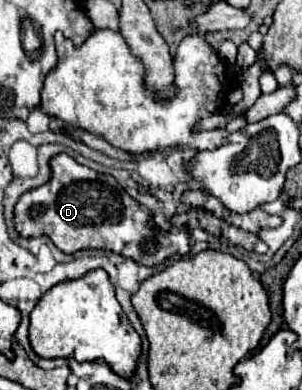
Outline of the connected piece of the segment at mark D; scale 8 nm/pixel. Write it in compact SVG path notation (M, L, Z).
M66 153L56 155L50 165L52 179L46 185L24 193L16 203L16 229L22 237L48 235L64 253L76 253L80 249L108 249L146 267L156 267L170 255L186 255L190 251L190 233L186 227L172 231L158 229L152 215L124 189L110 187L106 191L96 191L102 193L102 199L88 197L90 189L100 189L92 183L114 179L76 163Z

